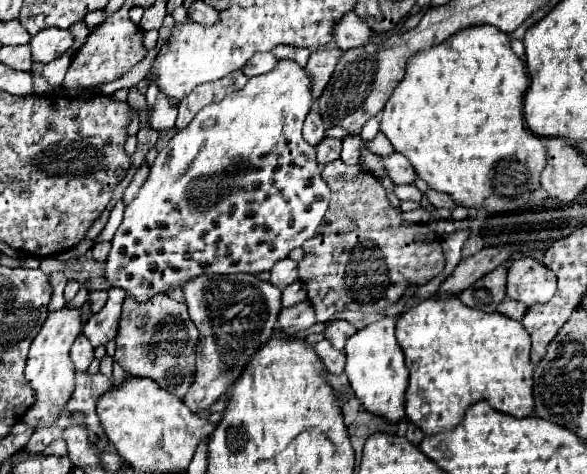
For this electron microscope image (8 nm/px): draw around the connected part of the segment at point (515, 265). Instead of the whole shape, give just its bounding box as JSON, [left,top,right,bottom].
[506,258,556,306]

